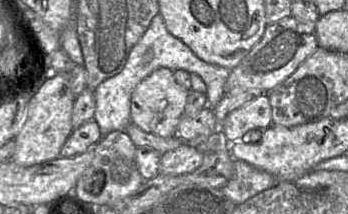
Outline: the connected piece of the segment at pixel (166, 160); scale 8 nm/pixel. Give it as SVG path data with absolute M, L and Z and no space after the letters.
M183 142L179 147L160 155L159 172L162 174L187 174L196 170L203 160L200 147Z

